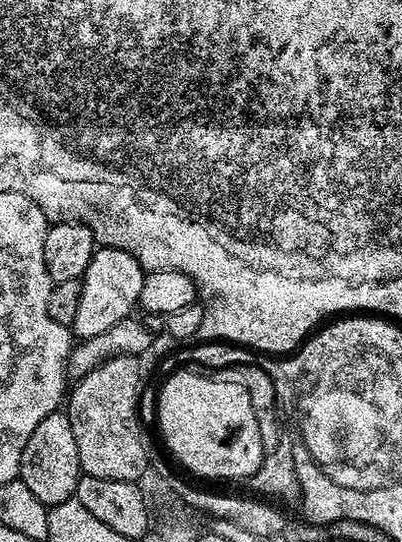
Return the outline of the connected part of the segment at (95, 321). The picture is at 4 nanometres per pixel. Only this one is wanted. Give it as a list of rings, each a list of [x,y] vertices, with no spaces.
[[[109,246],[95,247],[88,262],[88,270],[80,281],[79,305],[72,323],[72,332],[79,341],[90,339],[116,325],[121,319],[129,317],[133,308],[139,307],[138,299],[142,293],[144,269],[138,259],[123,248]]]

